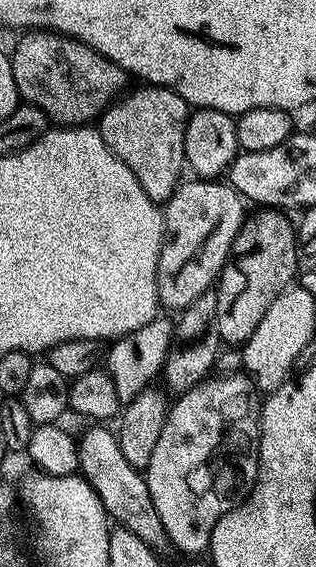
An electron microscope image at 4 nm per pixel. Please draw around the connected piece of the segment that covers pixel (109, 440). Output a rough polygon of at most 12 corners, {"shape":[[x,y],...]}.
{"shape":[[114,429],[77,438],[78,473],[112,523],[166,547],[146,477]]}

